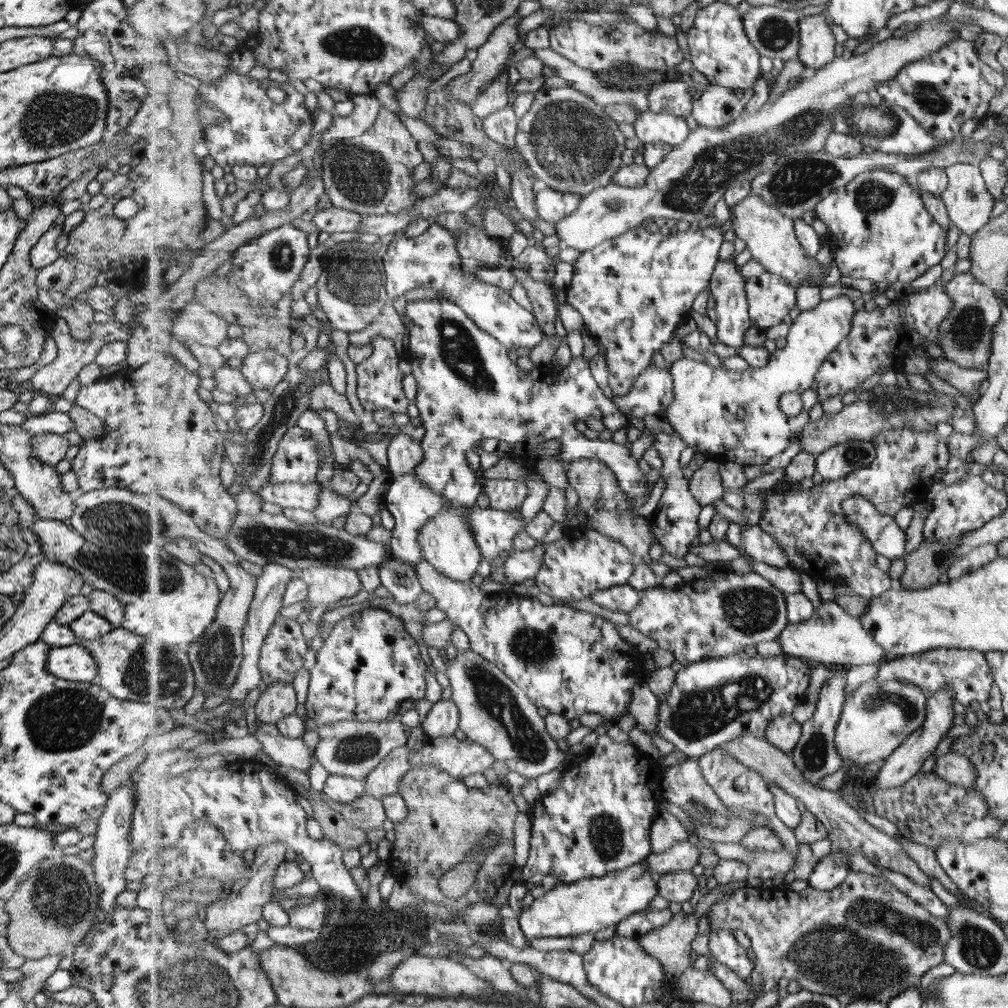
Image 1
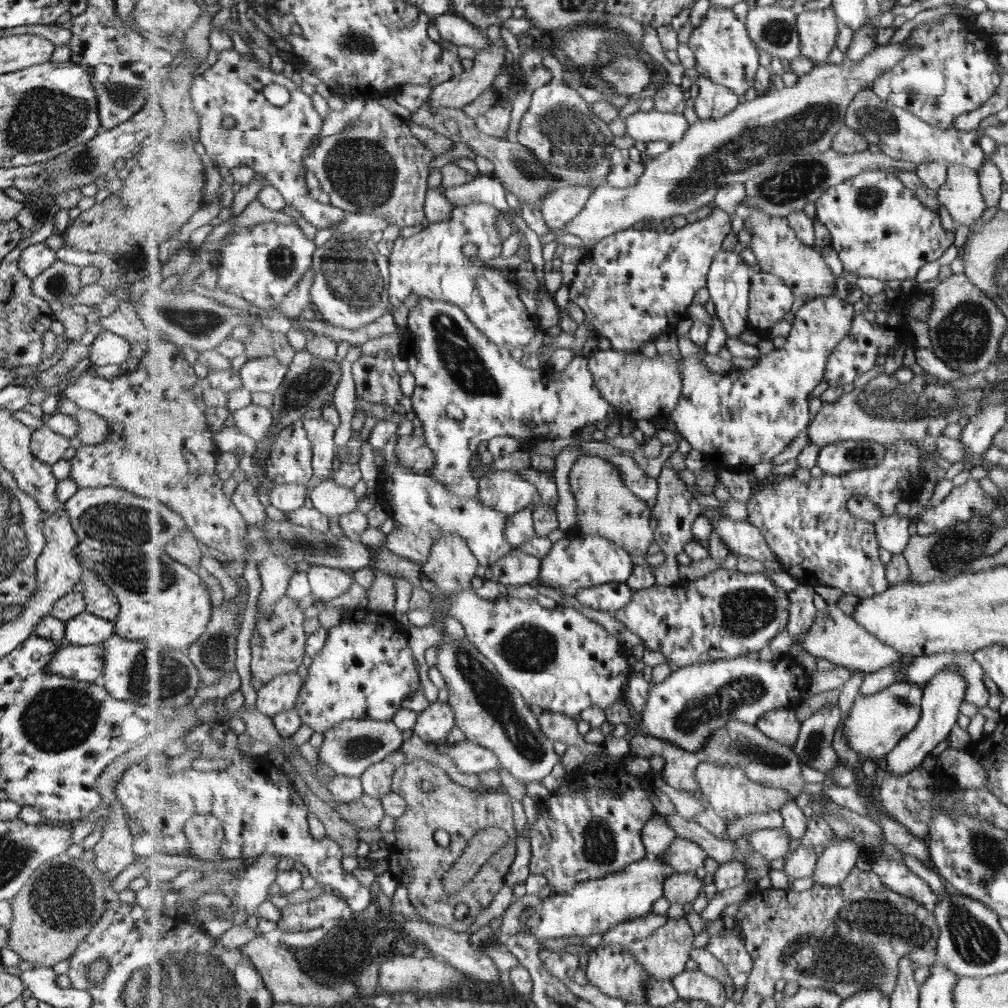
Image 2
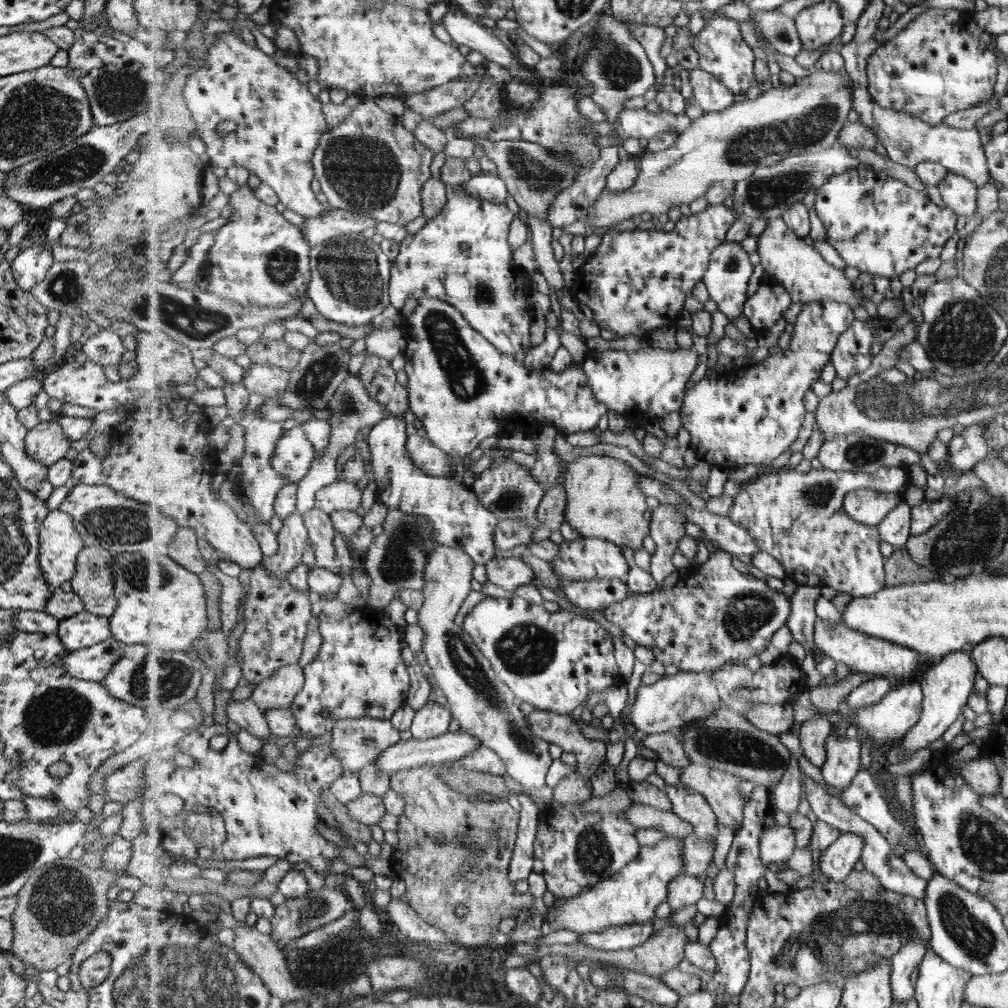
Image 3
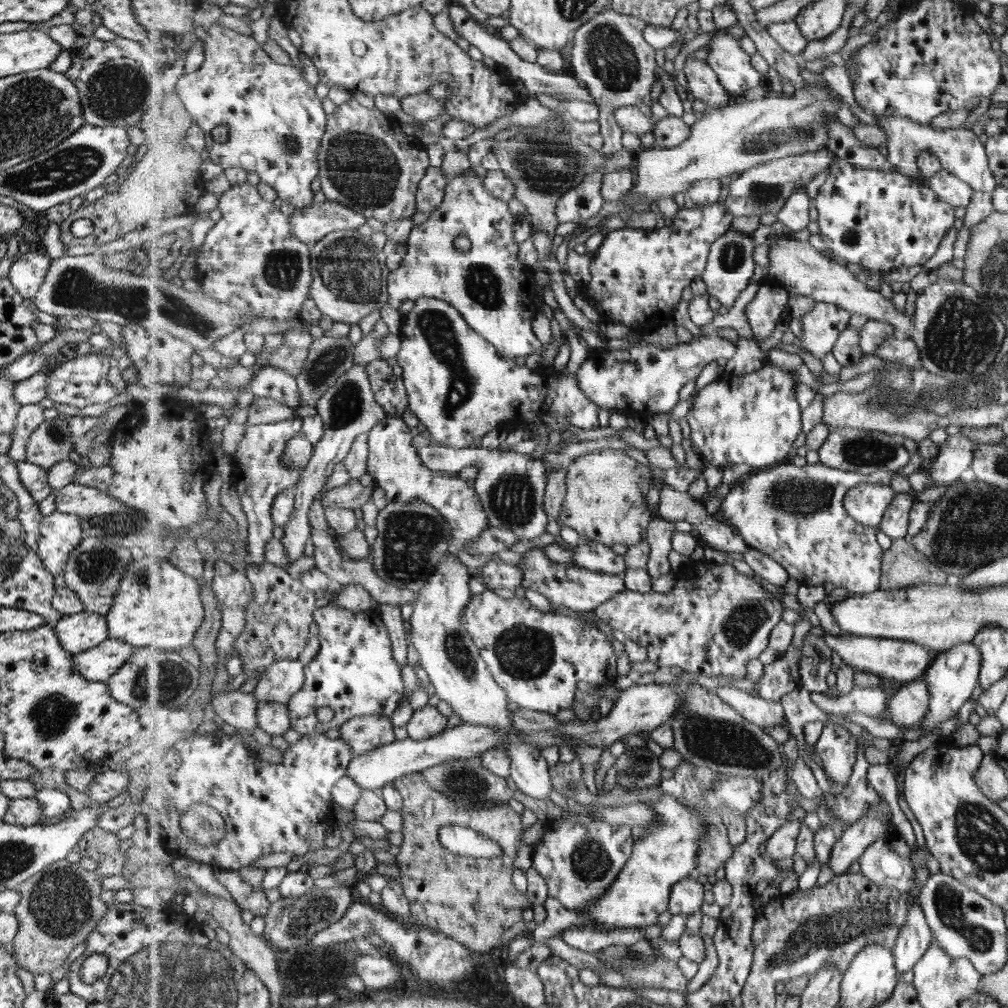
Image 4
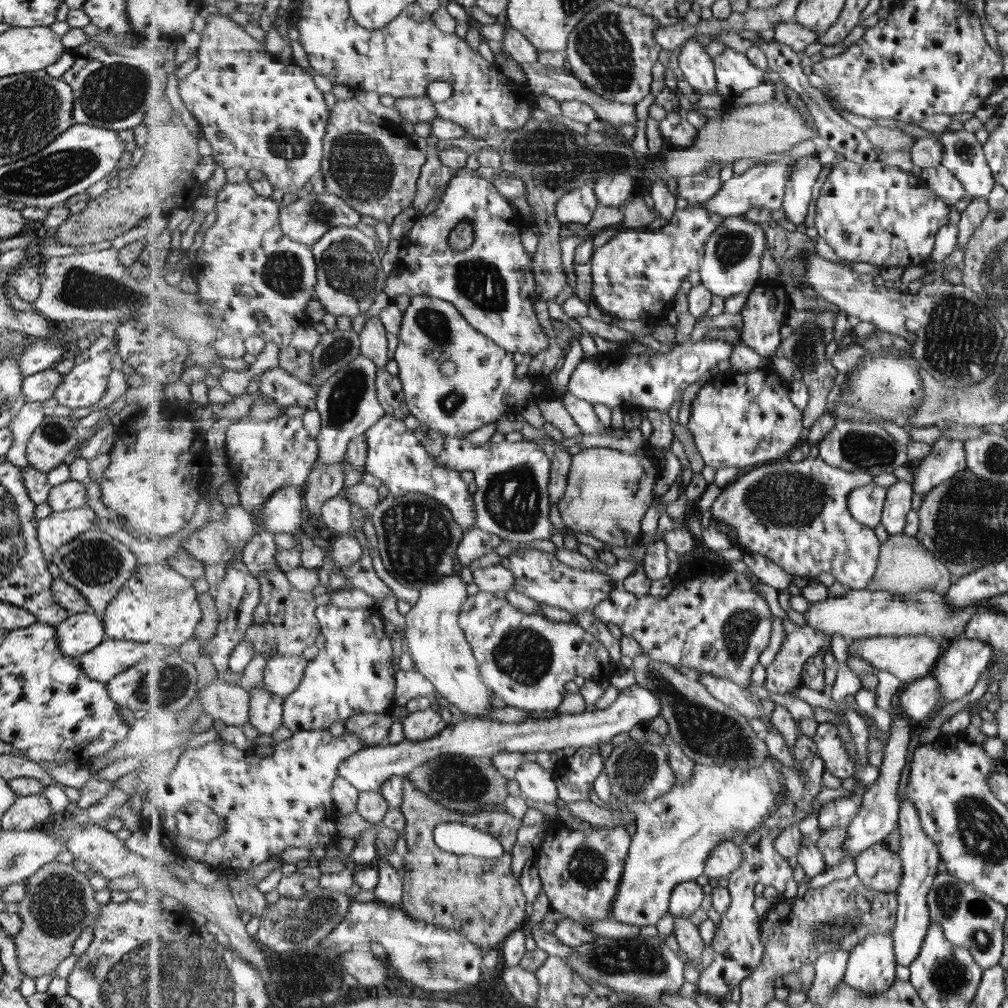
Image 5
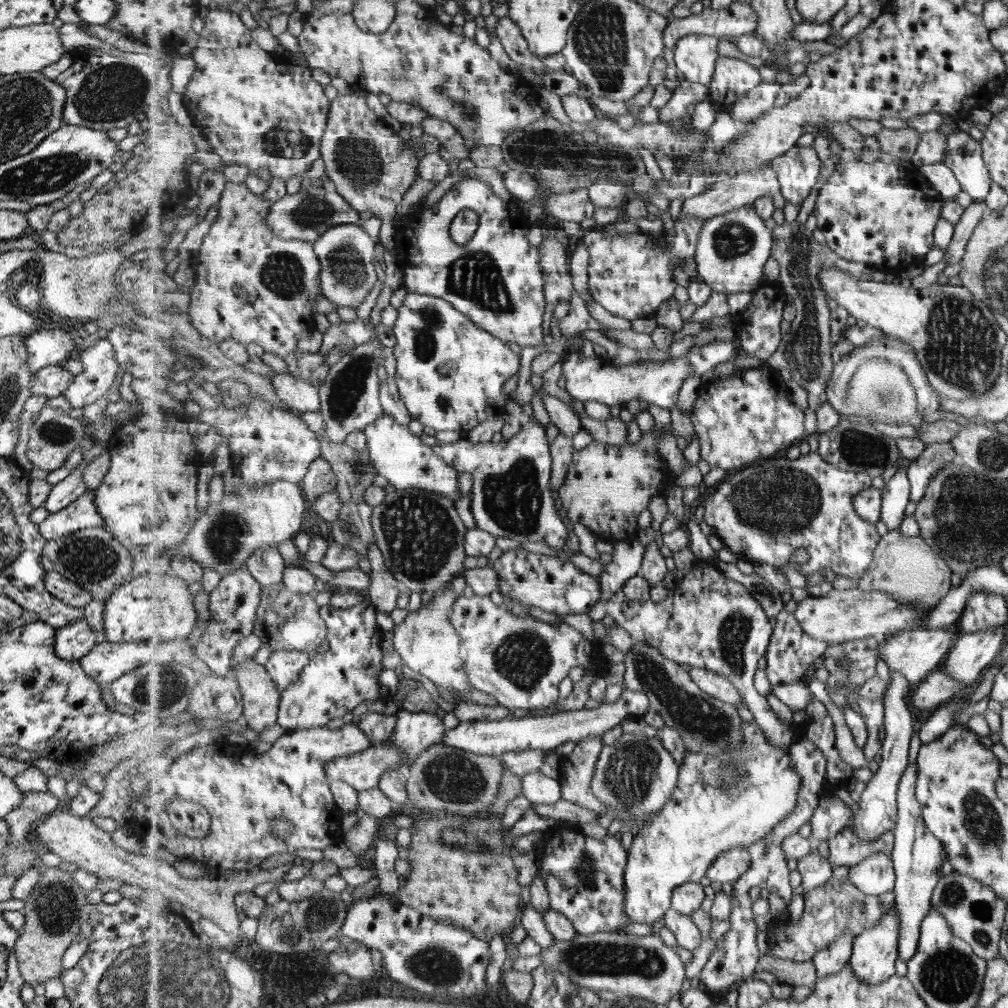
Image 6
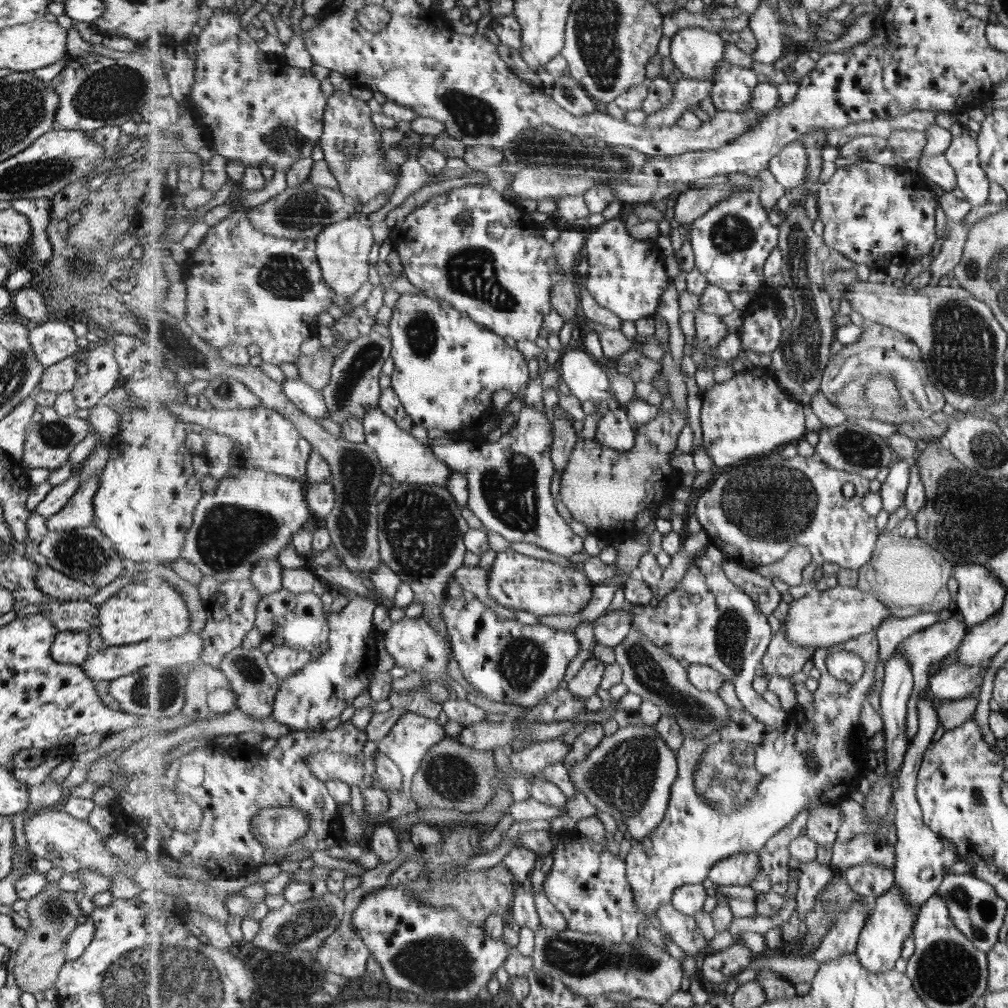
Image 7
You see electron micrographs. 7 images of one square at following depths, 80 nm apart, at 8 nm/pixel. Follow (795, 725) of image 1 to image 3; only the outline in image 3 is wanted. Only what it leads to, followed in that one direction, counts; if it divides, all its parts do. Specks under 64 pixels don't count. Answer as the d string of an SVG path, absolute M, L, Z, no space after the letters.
M751 703L746 717L761 730L777 736L781 732L793 730L793 705Z

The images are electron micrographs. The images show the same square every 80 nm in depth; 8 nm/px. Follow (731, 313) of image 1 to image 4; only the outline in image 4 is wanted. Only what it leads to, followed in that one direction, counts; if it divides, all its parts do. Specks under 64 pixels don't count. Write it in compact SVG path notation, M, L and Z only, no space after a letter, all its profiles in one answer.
M733 228L729 229L720 239L712 244L709 253L709 262L705 273L701 277L709 288L709 296L717 298L725 308L730 310L739 298L739 294L749 286L753 274L755 274L754 253L760 251L753 242L753 236L742 233Z

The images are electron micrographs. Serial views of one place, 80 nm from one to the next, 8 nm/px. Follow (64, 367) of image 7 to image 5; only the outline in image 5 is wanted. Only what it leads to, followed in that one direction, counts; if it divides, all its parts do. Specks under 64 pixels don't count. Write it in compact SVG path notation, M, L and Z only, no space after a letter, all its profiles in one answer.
M50 368L24 376L21 383L23 402L42 402L53 397L53 391L60 382L62 374Z

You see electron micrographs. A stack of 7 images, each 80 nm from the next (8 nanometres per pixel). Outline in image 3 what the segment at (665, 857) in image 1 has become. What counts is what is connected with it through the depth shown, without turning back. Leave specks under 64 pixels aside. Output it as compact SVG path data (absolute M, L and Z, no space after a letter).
M667 785L667 793L674 805L673 812L695 827L695 832L691 836L683 838L683 844L685 844L685 870L683 872L686 876L697 877L699 874L707 872L707 868L711 866L711 862L715 858L715 848L717 848L715 838L719 834L719 828L717 828L719 820L717 820L715 812L713 812L713 808L708 804L705 796L699 794L697 790L683 790L683 788L677 788L677 786Z

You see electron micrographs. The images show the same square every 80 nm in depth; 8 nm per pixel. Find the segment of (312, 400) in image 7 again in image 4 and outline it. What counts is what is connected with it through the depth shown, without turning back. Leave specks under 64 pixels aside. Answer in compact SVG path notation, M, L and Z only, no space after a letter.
M270 364L256 372L248 387L256 397L269 397L293 409L301 404L302 392L297 378Z

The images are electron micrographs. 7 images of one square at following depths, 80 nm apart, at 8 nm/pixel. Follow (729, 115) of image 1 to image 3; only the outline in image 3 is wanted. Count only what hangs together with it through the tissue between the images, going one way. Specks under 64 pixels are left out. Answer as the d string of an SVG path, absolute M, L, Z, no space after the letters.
M701 68L692 70L689 78L693 90L691 102L699 104L704 113L727 110L740 99L717 77L705 72L705 70L701 70Z

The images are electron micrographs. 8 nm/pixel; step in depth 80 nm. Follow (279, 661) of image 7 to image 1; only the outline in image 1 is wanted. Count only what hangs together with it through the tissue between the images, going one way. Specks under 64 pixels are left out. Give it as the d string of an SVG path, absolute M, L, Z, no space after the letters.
M277 681L259 694L255 713L259 722L277 724L284 716L297 710L297 692L290 682Z

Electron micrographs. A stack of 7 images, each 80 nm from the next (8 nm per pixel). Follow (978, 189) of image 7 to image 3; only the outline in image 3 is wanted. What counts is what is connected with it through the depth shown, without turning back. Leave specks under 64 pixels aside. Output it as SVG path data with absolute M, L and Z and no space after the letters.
M873 103L872 106L857 106L865 124L871 124L873 132L880 136L887 150L887 155L895 162L916 167L925 161L941 163L949 171L972 180L978 188L992 179L988 167L986 145L981 142L981 134L976 129L958 129L947 125L933 126L920 118L893 108L883 108Z

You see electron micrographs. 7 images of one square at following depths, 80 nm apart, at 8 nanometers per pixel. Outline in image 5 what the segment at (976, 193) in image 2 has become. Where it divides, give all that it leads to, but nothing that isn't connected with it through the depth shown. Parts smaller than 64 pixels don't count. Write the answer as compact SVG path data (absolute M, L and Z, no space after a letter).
M943 164L924 168L920 170L920 175L929 182L929 186L932 186L937 196L951 206L968 195L963 183Z

